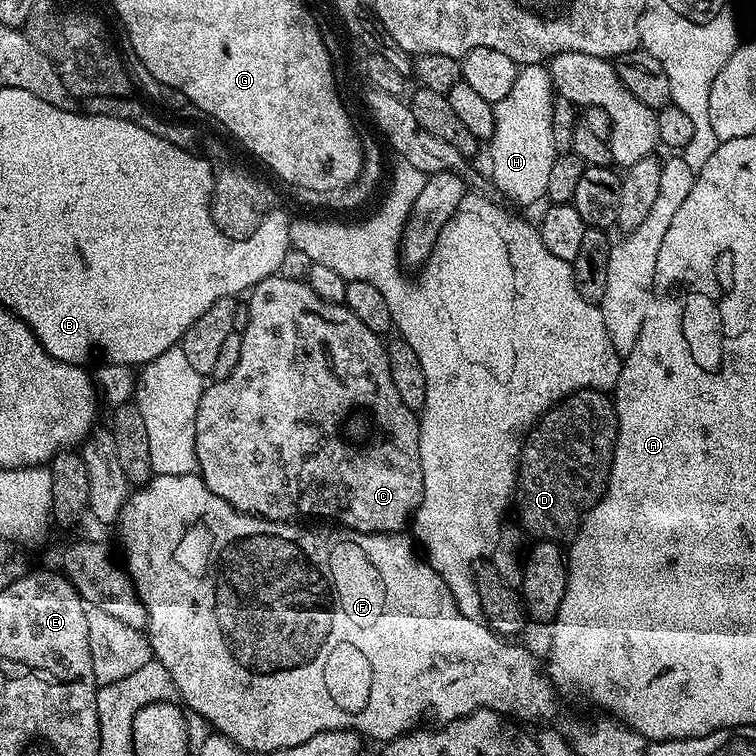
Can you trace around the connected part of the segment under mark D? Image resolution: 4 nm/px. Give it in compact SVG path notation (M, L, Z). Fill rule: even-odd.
M583 388L571 392L554 408L549 408L527 433L520 450L516 469L514 512L520 515L519 527L537 541L568 542L580 529L584 516L600 501L608 489L610 470L614 462L614 450L618 438L616 401L608 392L596 388Z

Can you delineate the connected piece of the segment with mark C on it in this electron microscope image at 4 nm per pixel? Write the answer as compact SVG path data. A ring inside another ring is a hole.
M279 274L268 276L250 289L246 299L248 299L248 321L246 321L245 324L243 321L242 331L240 332L240 337L242 338L242 354L238 357L238 366L234 366L234 370L226 378L212 380L211 383L205 387L202 398L198 402L198 414L194 422L194 430L196 431L196 457L198 458L198 474L204 479L206 486L214 494L218 494L218 498L222 498L230 506L234 506L237 512L246 512L250 516L261 516L263 520L292 522L300 518L296 516L329 516L329 518L332 519L329 521L339 522L343 527L351 528L354 532L401 531L401 529L415 517L418 506L422 502L422 494L424 493L422 462L420 461L420 422L413 408L406 406L406 402L402 402L398 390L394 387L394 378L390 378L388 349L385 341L382 339L381 333L370 330L370 326L365 326L364 323L358 322L358 318L354 318L352 311L344 307L343 304L331 304L322 298L318 298L318 294L314 294L312 287L304 280L291 280Z

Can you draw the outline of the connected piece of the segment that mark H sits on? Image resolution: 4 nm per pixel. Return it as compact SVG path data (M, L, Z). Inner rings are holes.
M530 64L521 67L516 74L514 87L502 102L494 105L494 134L490 141L492 147L492 180L496 188L505 196L505 201L513 200L516 204L536 204L547 197L546 182L550 179L550 166L554 166L556 143L554 142L554 87L547 67Z

